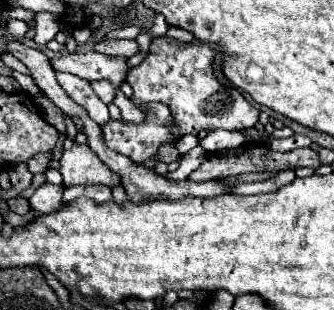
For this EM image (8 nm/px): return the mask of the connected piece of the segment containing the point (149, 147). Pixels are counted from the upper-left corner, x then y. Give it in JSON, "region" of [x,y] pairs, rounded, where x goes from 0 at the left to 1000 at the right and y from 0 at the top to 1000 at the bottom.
{"region":[[[458,335],[458,374],[446,374],[446,361],[434,361],[434,374],[440,387],[422,406],[362,387],[332,387],[314,400],[302,419],[320,477],[338,477],[398,523],[434,523],[458,510],[488,458],[518,452],[506,413],[494,413],[494,387],[506,387],[506,348]]]}

